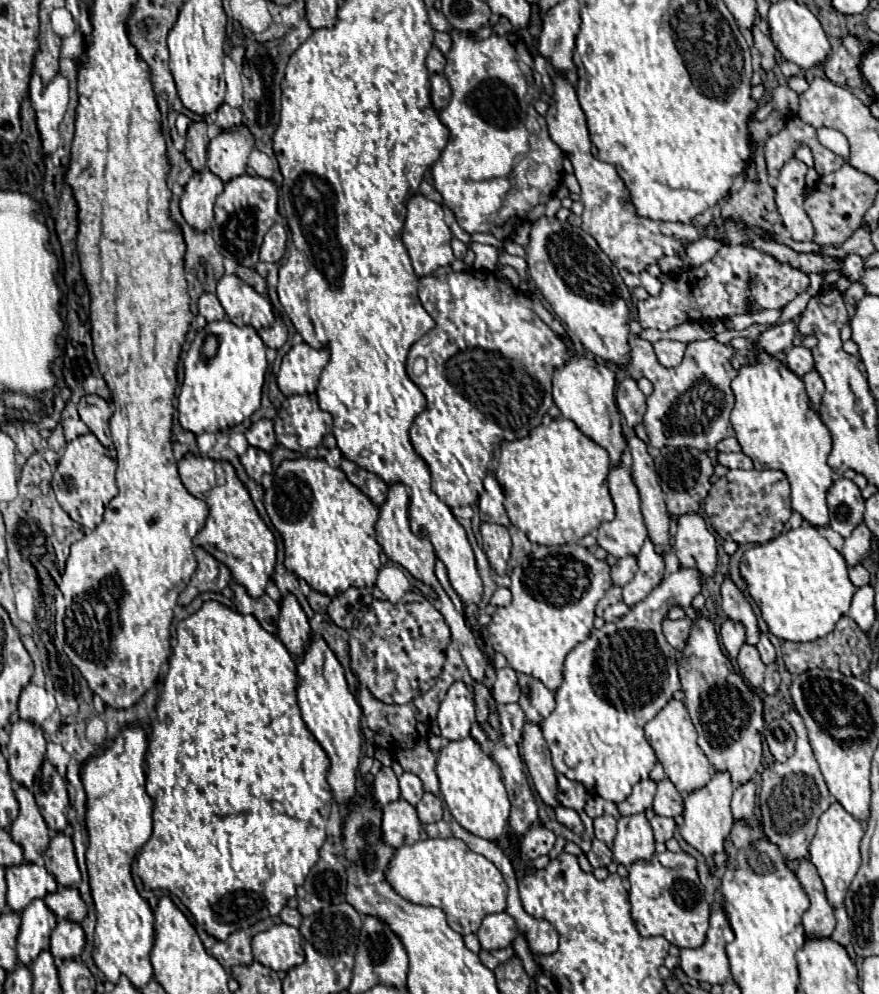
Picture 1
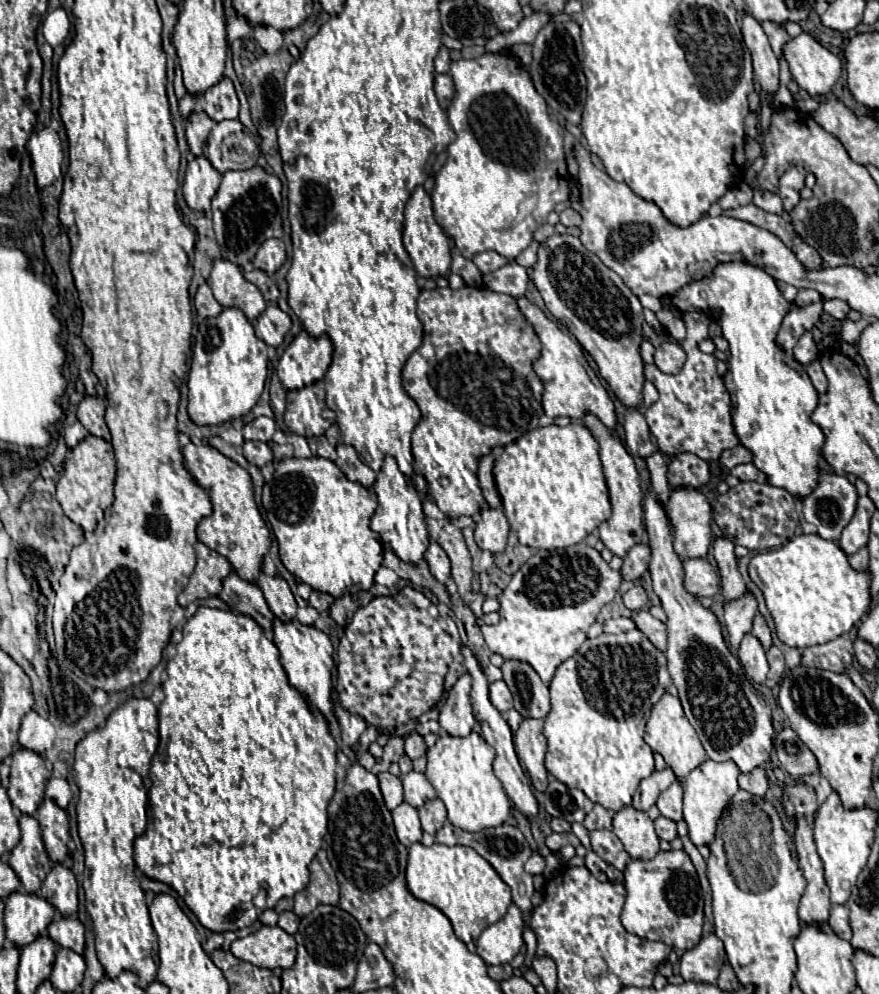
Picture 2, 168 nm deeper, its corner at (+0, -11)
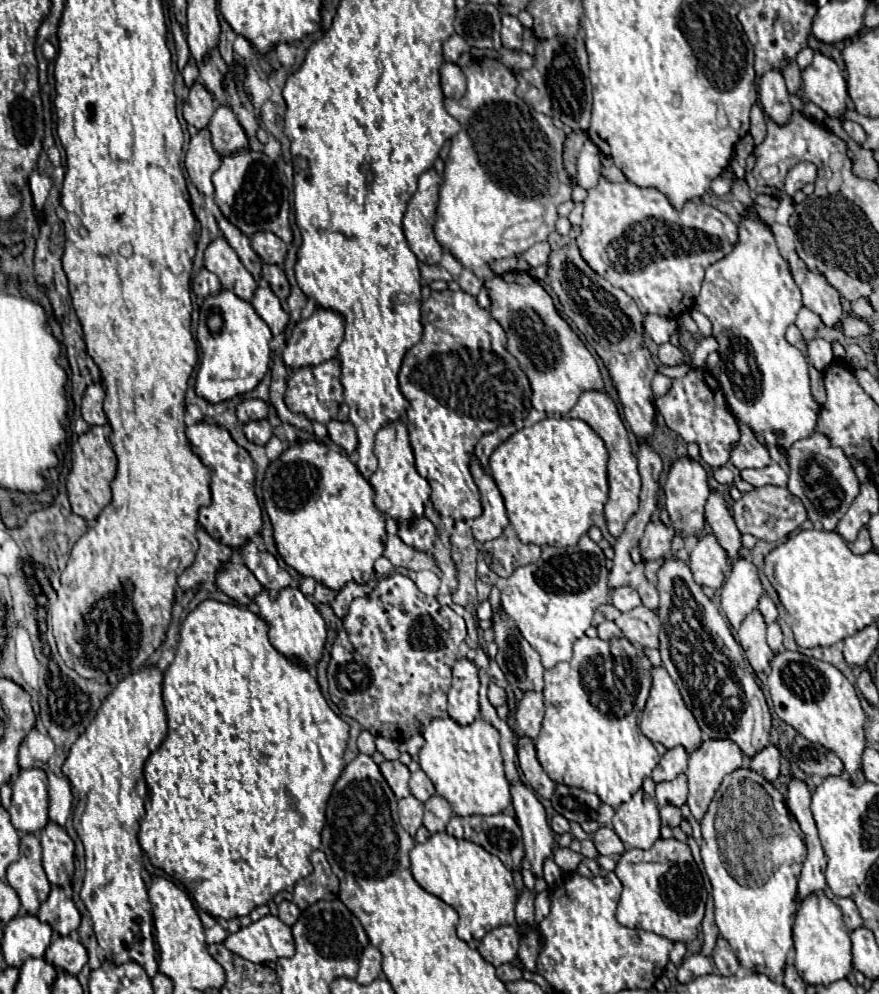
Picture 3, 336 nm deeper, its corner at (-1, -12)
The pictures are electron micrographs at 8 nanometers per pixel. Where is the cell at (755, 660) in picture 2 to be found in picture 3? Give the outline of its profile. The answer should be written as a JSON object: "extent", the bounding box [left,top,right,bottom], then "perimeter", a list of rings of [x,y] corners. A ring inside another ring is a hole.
{"extent":[738,611,772,673],"perimeter":[[[750,611],[744,619],[744,623],[738,629],[738,641],[742,649],[746,651],[746,657],[756,673],[770,671],[770,659],[772,649],[766,643],[766,623],[760,611]]]}

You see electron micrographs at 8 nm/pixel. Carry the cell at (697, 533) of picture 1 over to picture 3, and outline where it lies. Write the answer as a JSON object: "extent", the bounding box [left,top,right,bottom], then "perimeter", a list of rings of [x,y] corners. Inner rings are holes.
{"extent":[664,457,710,535],"perimeter":[[[680,457],[672,463],[668,479],[664,483],[664,495],[666,495],[666,511],[670,515],[672,527],[676,531],[682,531],[686,535],[700,535],[704,527],[704,503],[710,495],[710,487],[706,483],[706,471],[704,467],[690,459],[690,457]]]}

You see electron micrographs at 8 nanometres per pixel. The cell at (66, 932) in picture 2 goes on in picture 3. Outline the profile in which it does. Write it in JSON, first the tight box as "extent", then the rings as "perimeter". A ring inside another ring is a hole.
{"extent":[44,935,88,975],"perimeter":[[[54,935],[44,959],[48,959],[48,963],[62,971],[68,971],[70,975],[78,975],[88,961],[88,953],[80,941],[74,941],[72,937]]]}

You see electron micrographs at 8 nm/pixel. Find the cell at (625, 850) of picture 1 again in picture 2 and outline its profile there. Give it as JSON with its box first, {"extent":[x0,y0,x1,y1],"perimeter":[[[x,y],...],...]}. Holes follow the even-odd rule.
{"extent":[613,806,659,860],"perimeter":[[[631,806],[615,812],[613,832],[623,842],[625,852],[633,860],[647,860],[659,852],[659,838],[653,828],[653,820]]]}

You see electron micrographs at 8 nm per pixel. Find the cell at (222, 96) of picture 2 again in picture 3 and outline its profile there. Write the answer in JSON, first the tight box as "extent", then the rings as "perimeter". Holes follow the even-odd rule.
{"extent":[198,47,226,105],"perimeter":[[[218,47],[208,51],[208,57],[198,63],[198,69],[200,69],[198,81],[204,83],[208,87],[208,91],[212,91],[220,99],[222,105],[226,105],[226,95],[224,95],[224,87],[222,87],[222,79],[226,75],[226,63],[224,63]]]}

